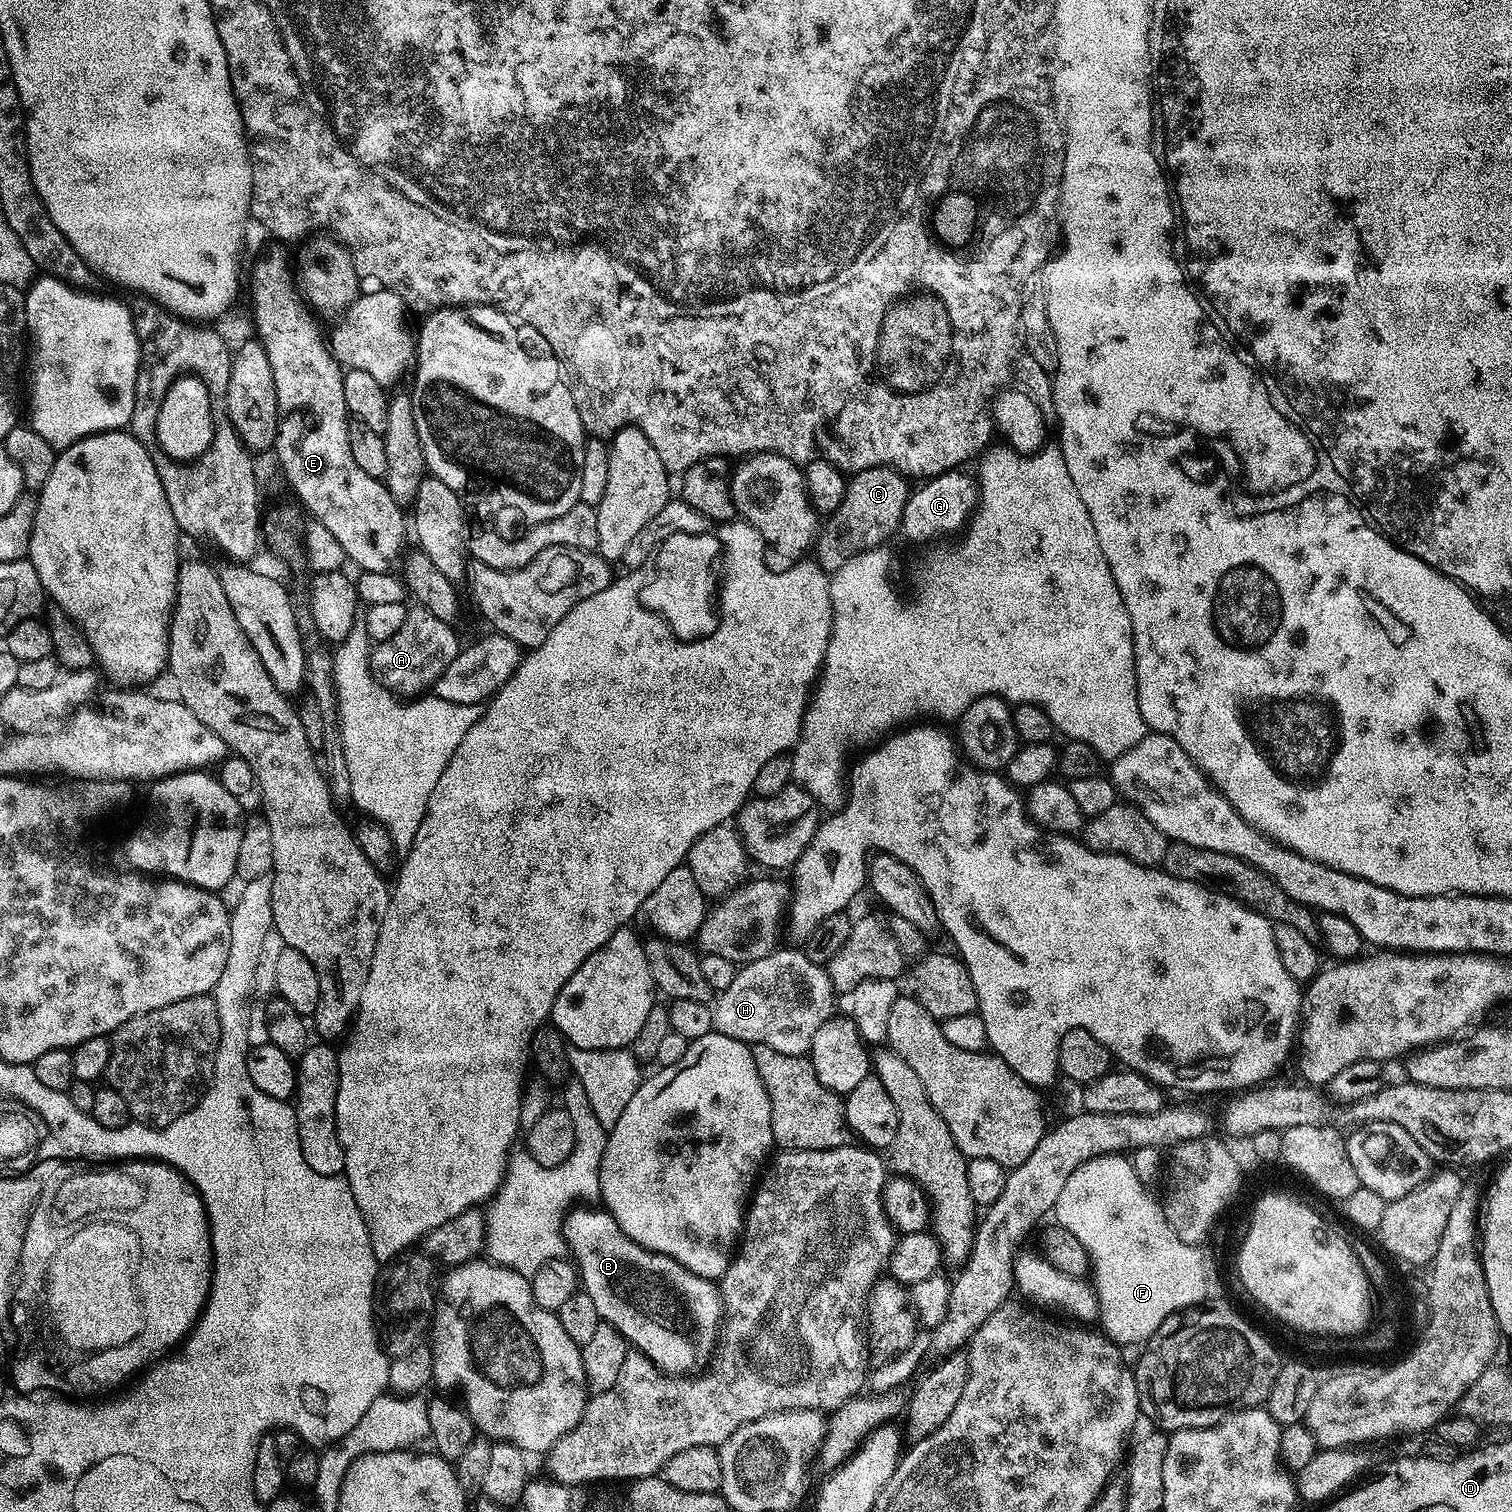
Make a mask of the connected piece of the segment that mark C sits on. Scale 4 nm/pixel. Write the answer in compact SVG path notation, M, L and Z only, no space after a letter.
M867 468L855 473L844 485L844 497L838 507L819 525L814 541L814 559L825 572L836 572L846 561L854 558L859 552L877 548L891 534L901 527L904 518L904 507L910 495L909 481L894 468Z

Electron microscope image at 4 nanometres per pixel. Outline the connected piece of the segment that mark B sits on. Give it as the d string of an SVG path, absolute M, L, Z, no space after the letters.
M591 1207L571 1211L565 1217L565 1239L568 1241L574 1263L580 1274L582 1290L594 1301L601 1321L614 1326L639 1355L650 1358L661 1371L670 1374L688 1374L699 1360L707 1361L713 1355L721 1330L722 1309L718 1288L713 1281L702 1278L674 1258L663 1256L635 1244L618 1226L608 1211L591 1212Z

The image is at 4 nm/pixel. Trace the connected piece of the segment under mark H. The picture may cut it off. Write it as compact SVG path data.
M780 946L776 951L766 954L766 958L743 965L737 971L734 982L730 982L730 986L726 986L726 990L715 997L711 1010L712 1031L726 1034L726 1038L741 1040L749 1046L765 1044L778 1050L778 1054L803 1056L811 1049L818 1026L834 1015L834 993L825 965L810 962L807 951L795 952L792 948Z

